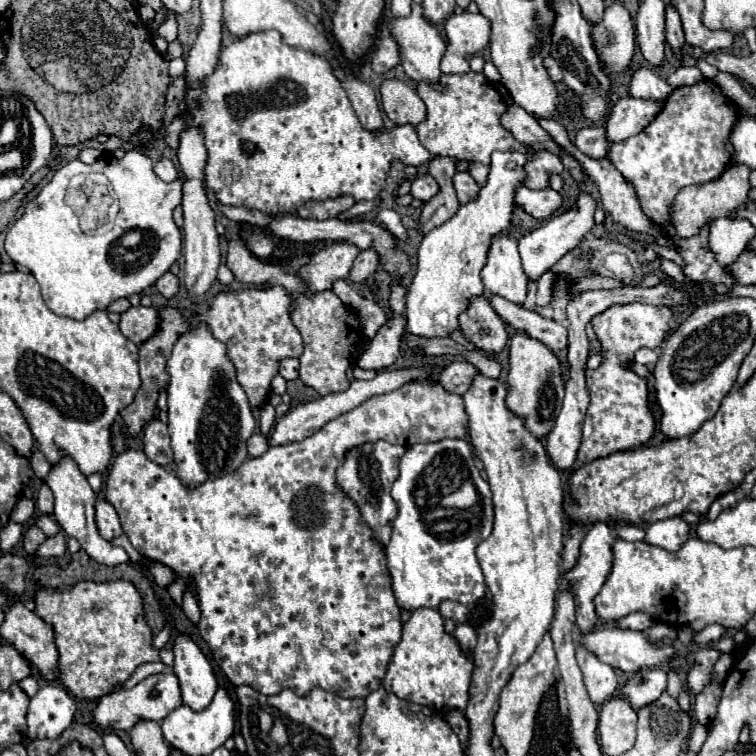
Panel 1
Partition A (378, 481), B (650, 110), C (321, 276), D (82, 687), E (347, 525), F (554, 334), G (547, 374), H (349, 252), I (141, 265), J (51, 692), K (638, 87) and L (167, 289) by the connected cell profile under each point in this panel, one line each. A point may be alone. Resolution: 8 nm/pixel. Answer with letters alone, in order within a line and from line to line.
A
B
C H
D
E
F
G
I
J
K
L

